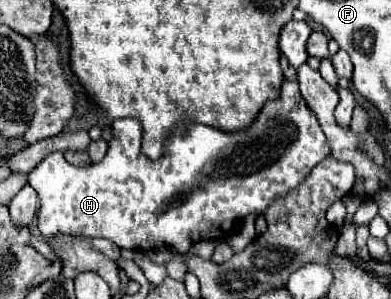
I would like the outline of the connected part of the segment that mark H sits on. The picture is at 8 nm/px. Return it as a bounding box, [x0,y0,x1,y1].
[29,77,329,253]

